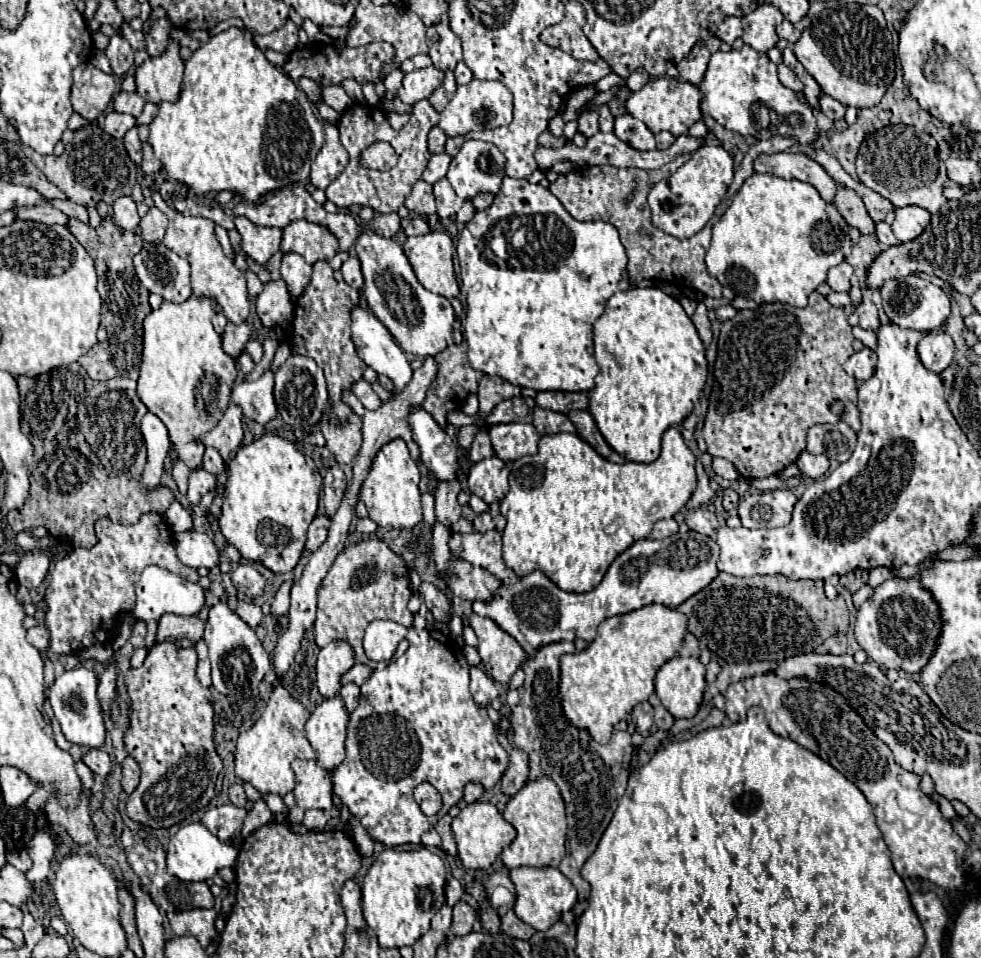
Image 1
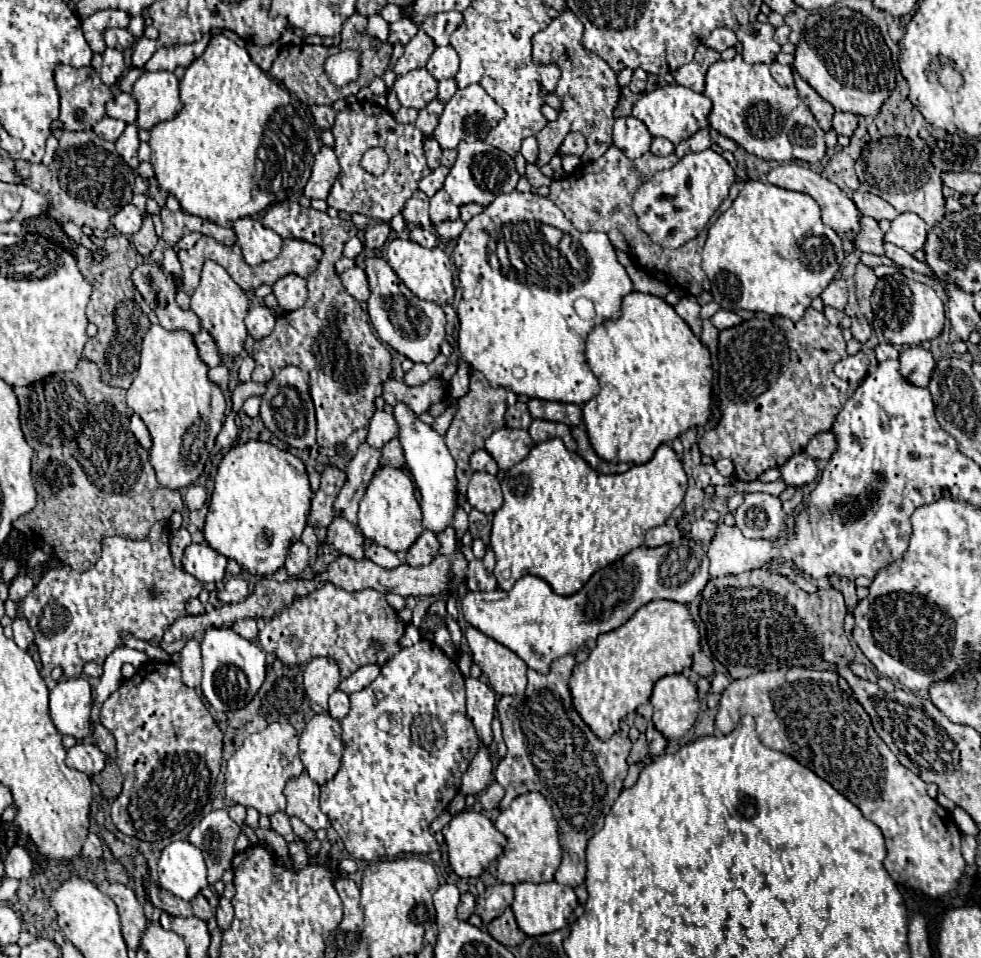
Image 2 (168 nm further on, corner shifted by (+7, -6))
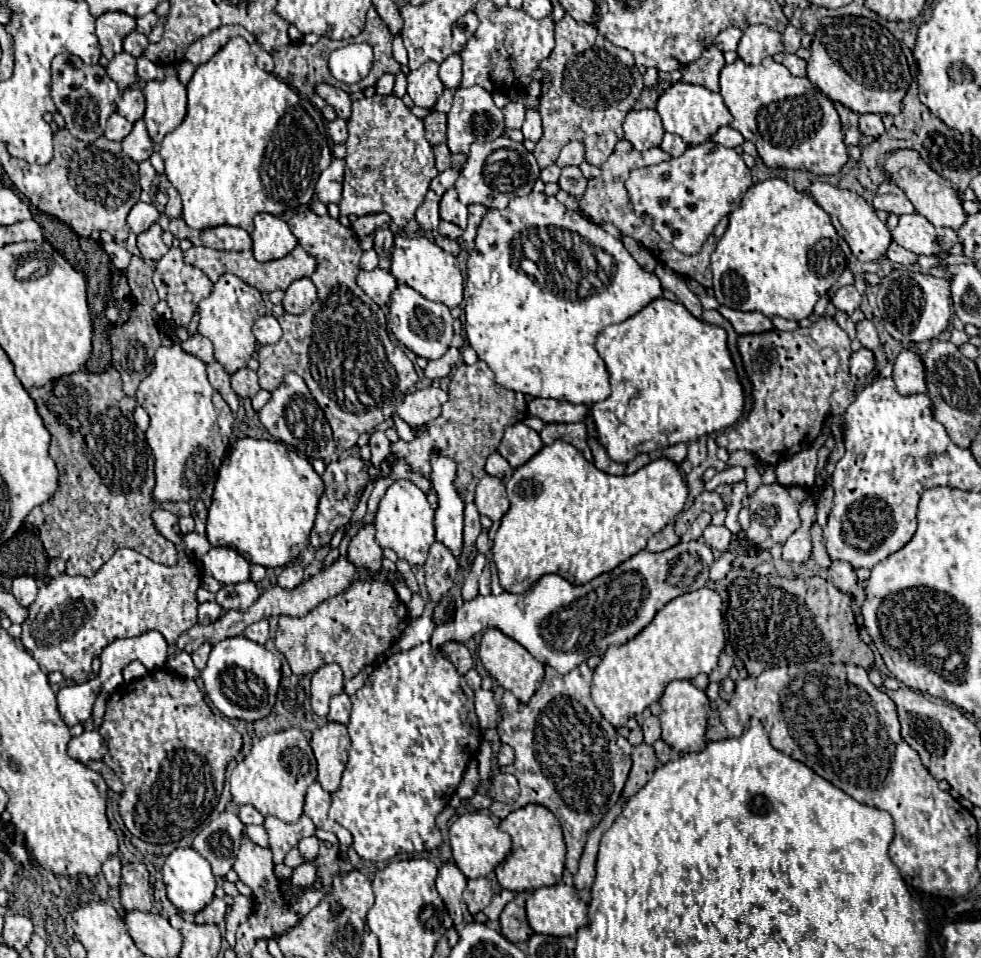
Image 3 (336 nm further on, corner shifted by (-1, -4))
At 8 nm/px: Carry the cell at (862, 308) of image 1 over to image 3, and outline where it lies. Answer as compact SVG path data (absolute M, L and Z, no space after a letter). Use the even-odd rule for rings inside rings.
M862 320L856 324L856 330L858 330L858 340L864 348L868 350L874 350L878 346L878 332L876 332L876 326L870 322L870 320Z

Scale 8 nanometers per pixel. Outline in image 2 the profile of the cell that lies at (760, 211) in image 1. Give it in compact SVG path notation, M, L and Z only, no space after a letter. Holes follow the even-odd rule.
M748 180L732 206L710 226L702 250L702 270L712 284L712 298L724 310L766 312L800 320L810 302L834 280L840 264L836 260L834 244L828 238L828 230L820 220L820 206L812 196L784 190L762 180Z

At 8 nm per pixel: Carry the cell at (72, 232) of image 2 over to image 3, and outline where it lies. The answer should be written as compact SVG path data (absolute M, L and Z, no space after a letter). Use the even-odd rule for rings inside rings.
M100 242L102 244L102 248L104 248L104 252L110 256L110 260L112 260L112 264L116 266L116 268L126 268L128 266L128 262L130 262L130 252L124 248L124 246L120 246L120 244L116 244L116 242Z

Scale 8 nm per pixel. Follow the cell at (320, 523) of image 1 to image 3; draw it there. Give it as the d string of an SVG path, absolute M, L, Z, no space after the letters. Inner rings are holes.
M294 562L284 568L284 572L278 576L278 586L284 588L296 588L304 580L304 566L300 562Z

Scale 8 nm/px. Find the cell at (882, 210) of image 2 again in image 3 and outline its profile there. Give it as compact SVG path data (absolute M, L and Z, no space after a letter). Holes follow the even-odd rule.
M884 182L878 186L878 192L874 196L874 210L884 210L888 214L902 216L902 214L912 214L914 206L908 202L908 198L898 186Z

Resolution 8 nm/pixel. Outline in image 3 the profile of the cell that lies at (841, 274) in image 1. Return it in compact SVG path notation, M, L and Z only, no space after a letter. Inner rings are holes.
M850 284L850 286L842 286L834 292L832 296L832 304L838 308L838 310L844 310L846 314L852 314L858 306L860 306L860 300L862 296L858 294L858 290Z

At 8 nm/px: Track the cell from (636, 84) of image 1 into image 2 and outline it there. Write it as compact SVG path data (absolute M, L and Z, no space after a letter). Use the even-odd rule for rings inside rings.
M638 68L638 70L634 70L630 90L632 92L644 92L644 86L646 86L646 72L642 68Z

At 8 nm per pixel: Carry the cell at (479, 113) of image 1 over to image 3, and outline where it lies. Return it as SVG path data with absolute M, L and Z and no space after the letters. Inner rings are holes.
M482 86L456 88L452 110L448 112L448 148L450 152L468 154L472 142L488 142L504 134L502 110L492 102L492 96Z

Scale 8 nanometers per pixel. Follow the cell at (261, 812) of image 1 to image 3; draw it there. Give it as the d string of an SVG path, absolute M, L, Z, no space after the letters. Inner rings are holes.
M266 816L264 828L268 832L270 850L274 854L276 864L284 862L284 856L298 844L302 836L312 836L316 832L316 826L308 816L300 816L298 822L292 822L292 824L282 822L276 816Z

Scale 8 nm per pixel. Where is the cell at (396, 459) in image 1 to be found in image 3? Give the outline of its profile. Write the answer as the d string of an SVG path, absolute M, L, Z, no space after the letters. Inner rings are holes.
M394 480L378 502L374 528L376 542L382 548L392 548L398 558L404 558L410 564L424 564L428 548L434 542L434 508L428 504L426 494L414 482Z

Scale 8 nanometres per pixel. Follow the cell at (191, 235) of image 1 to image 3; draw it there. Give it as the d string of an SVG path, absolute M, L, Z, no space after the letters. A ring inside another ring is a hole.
M222 274L220 280L212 286L208 298L200 300L200 326L198 332L212 340L214 344L214 358L226 368L226 372L234 374L236 370L244 368L246 362L252 358L256 350L256 338L252 334L252 324L256 318L266 314L262 296L256 288L248 286L234 274Z

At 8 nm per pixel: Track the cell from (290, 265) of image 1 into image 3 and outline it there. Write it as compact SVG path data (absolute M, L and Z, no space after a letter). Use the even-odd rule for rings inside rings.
M300 278L288 286L286 296L282 300L282 306L290 314L302 314L312 306L314 300L316 300L316 288L314 288L312 280Z

